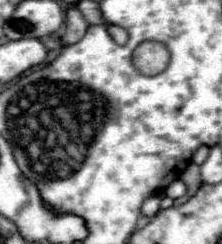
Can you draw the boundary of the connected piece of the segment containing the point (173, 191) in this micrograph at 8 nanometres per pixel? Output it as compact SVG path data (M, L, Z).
M176 179L173 181L166 189L165 193L166 196L170 197L171 199L176 199L183 196L186 193L186 186L181 179Z

